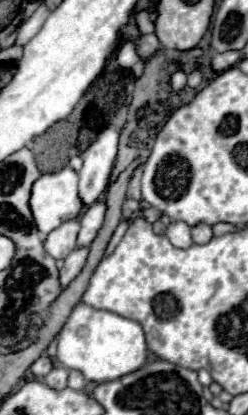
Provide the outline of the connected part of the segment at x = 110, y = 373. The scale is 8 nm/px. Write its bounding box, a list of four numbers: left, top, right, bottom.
[57,302,147,382]

